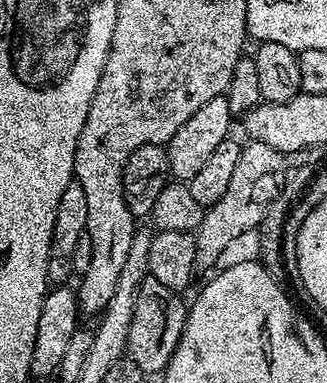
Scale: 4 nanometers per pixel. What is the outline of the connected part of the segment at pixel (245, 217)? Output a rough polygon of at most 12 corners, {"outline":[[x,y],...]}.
{"outline":[[250,141],[224,197],[193,232],[209,272],[239,233],[261,228],[286,183],[283,152]]}

